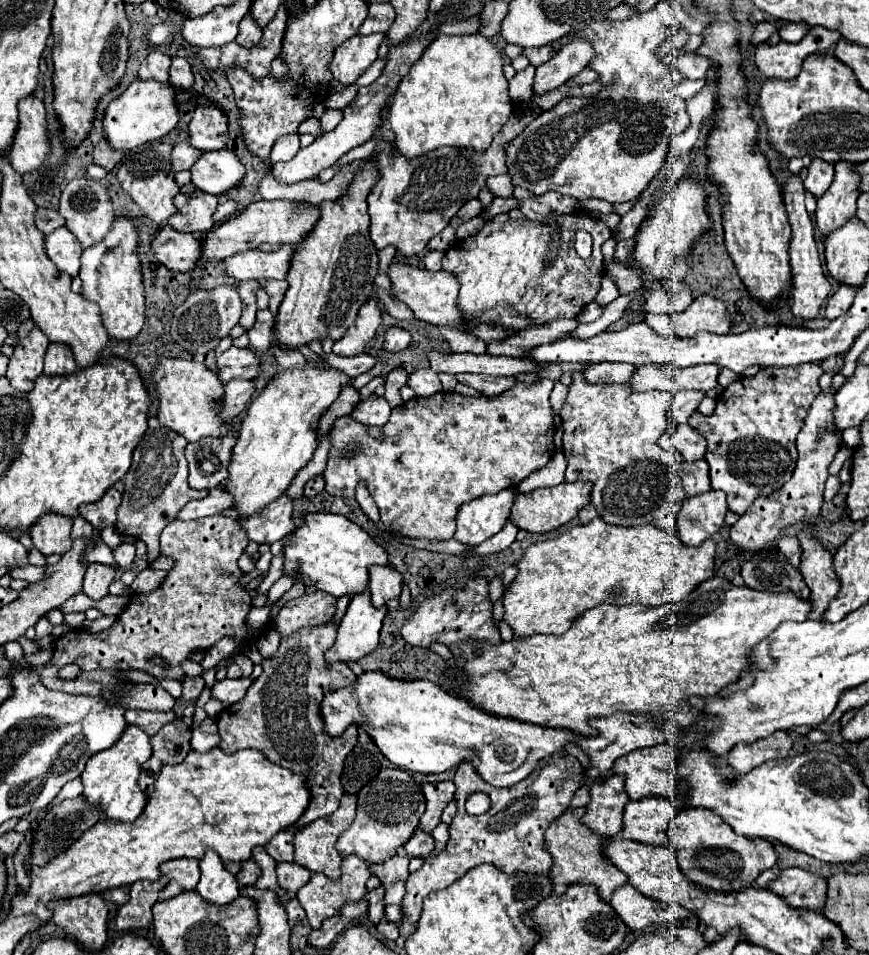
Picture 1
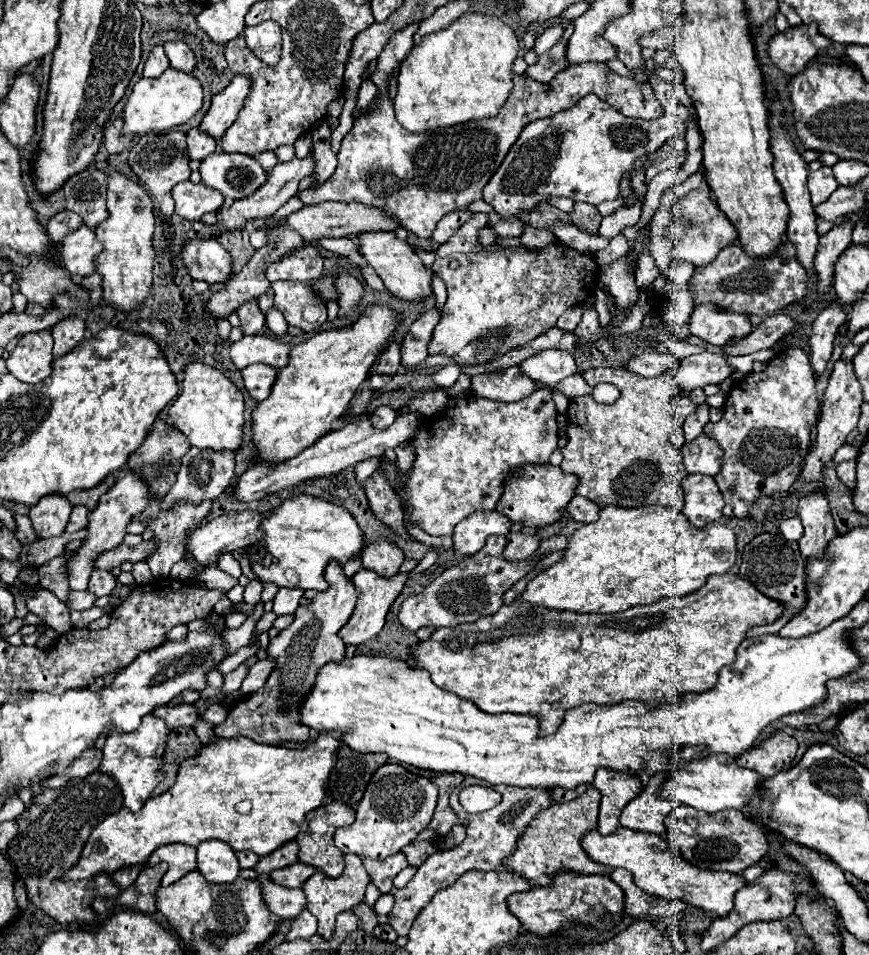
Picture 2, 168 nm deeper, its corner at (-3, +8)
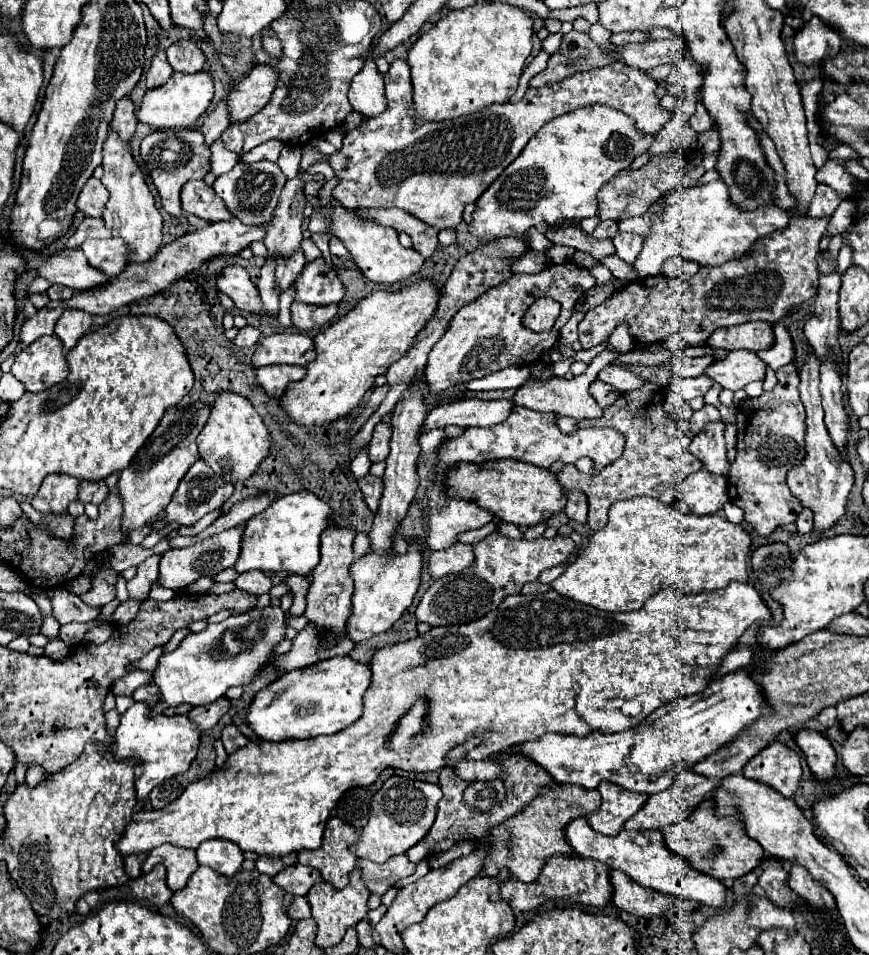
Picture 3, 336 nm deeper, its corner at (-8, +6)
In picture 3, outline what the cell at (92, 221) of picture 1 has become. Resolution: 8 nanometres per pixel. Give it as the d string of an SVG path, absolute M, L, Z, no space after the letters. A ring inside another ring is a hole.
M91 177L79 193L77 209L87 217L101 217L107 199L109 199L109 191L105 189L105 185L99 179Z

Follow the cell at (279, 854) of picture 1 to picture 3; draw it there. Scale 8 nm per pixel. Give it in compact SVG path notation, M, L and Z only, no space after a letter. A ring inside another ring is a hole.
M291 855L291 857L259 857L257 859L257 869L261 871L261 873L267 873L269 877L273 877L273 875L277 875L279 871L283 871L285 867L289 867L289 865L293 865L295 863L295 855Z

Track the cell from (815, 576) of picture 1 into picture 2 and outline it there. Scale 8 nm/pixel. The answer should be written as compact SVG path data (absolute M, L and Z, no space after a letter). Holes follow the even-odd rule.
M816 489L814 493L800 497L798 517L802 519L804 525L804 535L798 541L800 553L804 557L820 557L828 541L836 537L834 519L830 515L830 507L822 489Z

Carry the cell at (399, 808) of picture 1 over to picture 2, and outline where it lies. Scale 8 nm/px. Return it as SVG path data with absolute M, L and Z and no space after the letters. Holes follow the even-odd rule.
M386 763L382 765L376 775L372 775L366 793L356 809L356 821L350 827L338 829L334 835L334 843L336 847L346 855L346 853L354 853L358 857L370 857L370 859L386 859L394 853L398 853L404 845L412 843L420 831L424 831L432 819L434 807L436 807L436 799L438 799L438 787L420 775L410 773L408 769L404 769L402 765L396 763Z

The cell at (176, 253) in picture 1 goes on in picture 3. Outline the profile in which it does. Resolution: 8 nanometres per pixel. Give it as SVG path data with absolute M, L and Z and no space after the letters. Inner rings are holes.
M241 265L223 267L215 275L215 285L221 293L229 295L239 309L245 309L245 311L251 311L251 313L265 311L265 307L259 299L257 287L251 283L249 273Z

